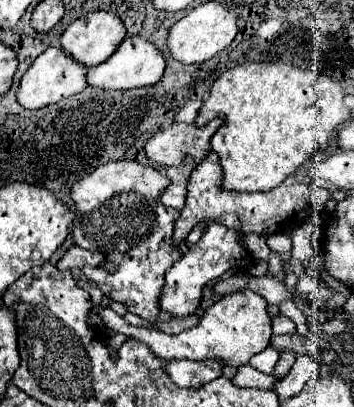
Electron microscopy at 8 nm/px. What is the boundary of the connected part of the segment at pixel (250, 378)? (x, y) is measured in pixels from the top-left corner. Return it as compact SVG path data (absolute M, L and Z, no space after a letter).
M245 364L239 368L237 376L233 378L235 386L249 386L249 388L261 388L261 390L275 390L275 378L267 376L259 370L255 370L253 366Z

